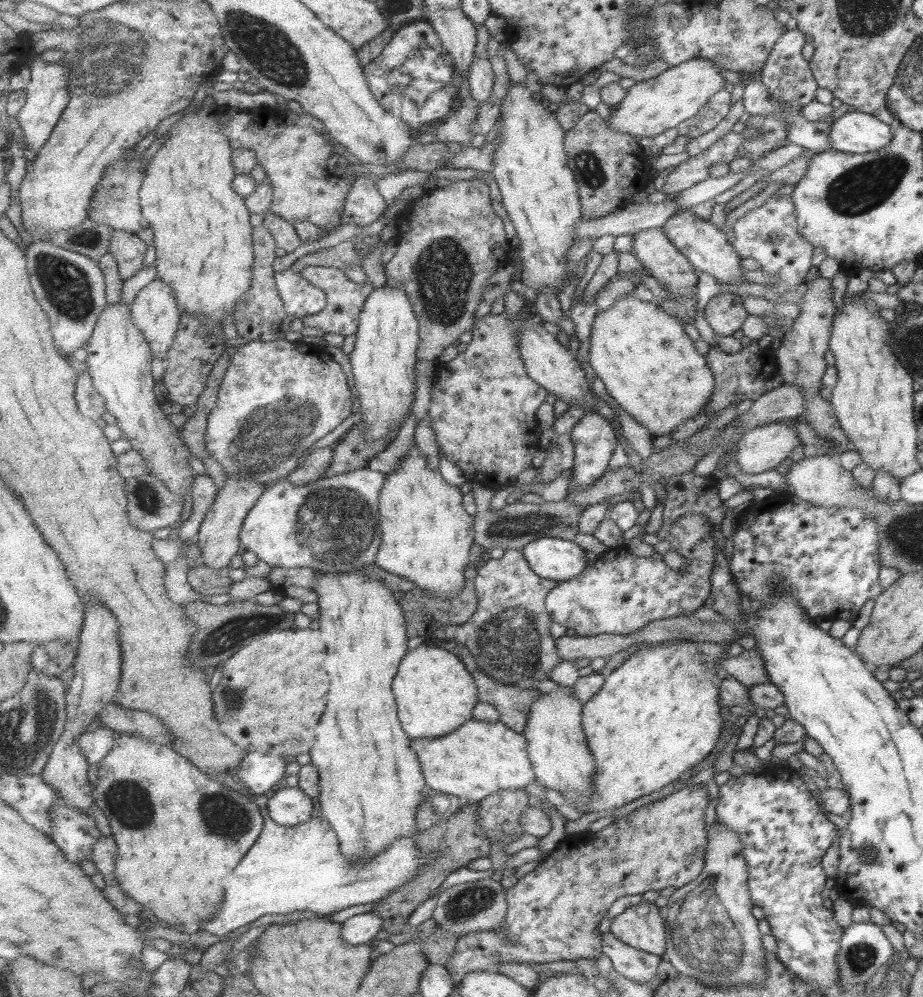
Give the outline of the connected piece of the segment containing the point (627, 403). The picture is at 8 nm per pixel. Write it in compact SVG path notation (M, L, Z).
M635 292L619 298L614 306L611 306L608 310L597 315L593 324L590 348L590 362L593 368L596 370L599 378L606 384L608 393L620 404L620 406L630 412L630 414L633 414L643 425L646 425L654 436L670 436L670 434L674 433L680 425L683 425L686 421L690 421L691 418L698 417L699 414L703 412L705 404L709 402L712 388L714 388L714 378L712 378L713 372L710 372L710 370L706 368L704 357L705 356L700 354L696 349L694 340L686 334L682 321L678 321L677 317L671 315L663 308L660 308L657 302L641 300Z

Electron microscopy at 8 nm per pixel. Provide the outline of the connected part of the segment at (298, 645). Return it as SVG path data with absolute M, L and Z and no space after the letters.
M297 627L268 632L228 660L222 686L218 686L214 692L216 718L220 718L220 724L225 731L228 730L228 736L234 742L240 742L240 746L244 746L246 751L250 750L249 753L259 751L262 754L295 757L311 753L312 740L316 740L316 728L322 720L320 716L326 712L328 706L328 700L322 698L330 692L332 682L332 676L324 670L324 660L328 658L328 644L322 640L322 634L324 631L321 629Z

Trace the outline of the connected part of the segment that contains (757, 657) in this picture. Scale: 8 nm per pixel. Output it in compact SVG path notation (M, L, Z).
M744 650L738 656L725 655L719 663L720 669L742 685L750 688L756 684L770 683L764 661L759 650Z

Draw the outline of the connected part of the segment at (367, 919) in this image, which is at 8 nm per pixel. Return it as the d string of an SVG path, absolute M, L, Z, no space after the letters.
M370 911L354 915L346 920L343 930L344 938L354 946L361 944L370 945L372 940L382 932L385 925L384 917L381 914Z

